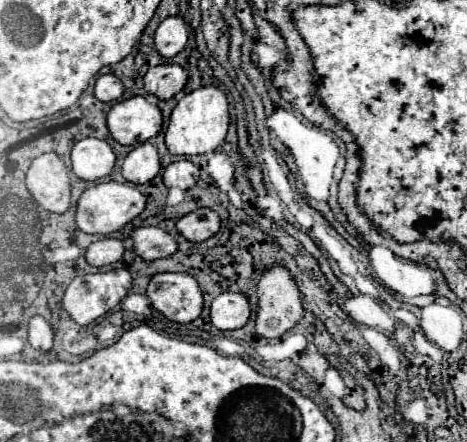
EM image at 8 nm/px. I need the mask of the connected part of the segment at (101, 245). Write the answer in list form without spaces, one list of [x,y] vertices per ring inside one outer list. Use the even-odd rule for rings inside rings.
[[[102,238],[102,240],[96,240],[92,242],[88,248],[86,248],[86,262],[90,266],[108,266],[112,262],[118,262],[124,254],[124,246],[122,246],[122,240],[116,240],[116,238]]]

